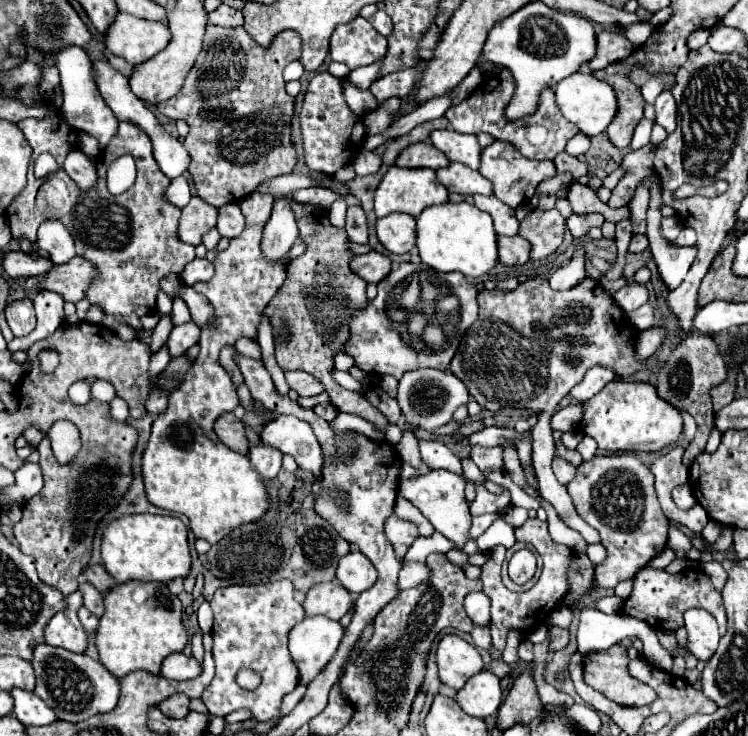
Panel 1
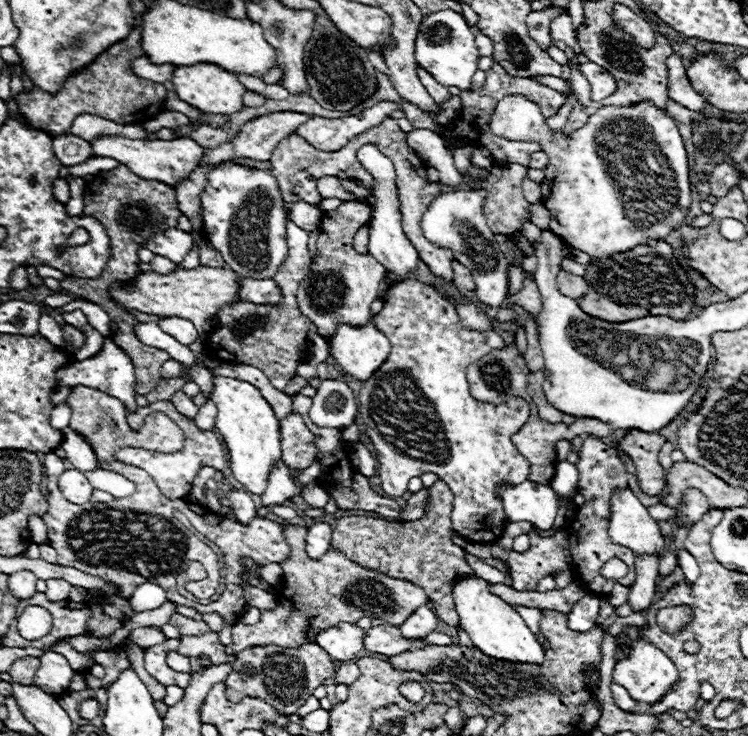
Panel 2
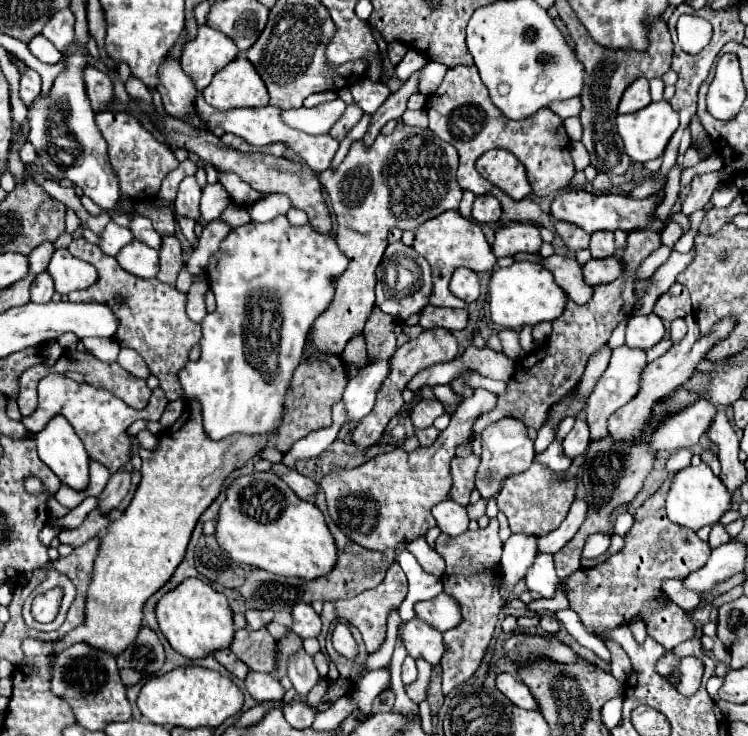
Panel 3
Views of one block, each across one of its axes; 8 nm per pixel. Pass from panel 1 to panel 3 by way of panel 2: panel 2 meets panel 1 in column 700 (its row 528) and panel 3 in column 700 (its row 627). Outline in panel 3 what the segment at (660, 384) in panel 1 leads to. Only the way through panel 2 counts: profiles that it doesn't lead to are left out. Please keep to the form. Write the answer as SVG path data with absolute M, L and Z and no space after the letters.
M706 448L706 450L702 450L702 454L700 454L700 458L702 458L702 462L706 462L710 468L712 468L712 472L718 476L720 474L720 460L718 460L718 456L710 450L710 448Z

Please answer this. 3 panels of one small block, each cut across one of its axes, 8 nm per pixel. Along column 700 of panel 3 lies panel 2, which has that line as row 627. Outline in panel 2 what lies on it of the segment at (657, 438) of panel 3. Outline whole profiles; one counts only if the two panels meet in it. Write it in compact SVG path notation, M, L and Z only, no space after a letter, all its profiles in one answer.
M418 606L416 612L412 612L412 616L408 616L408 620L404 622L404 626L400 626L400 632L404 634L404 638L424 638L424 634L430 634L432 630L436 630L438 626L438 616L430 606Z

